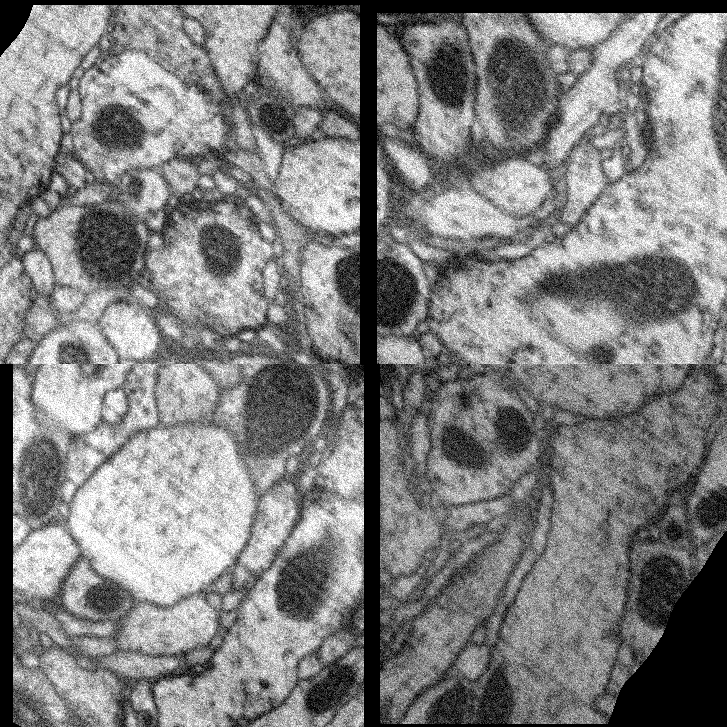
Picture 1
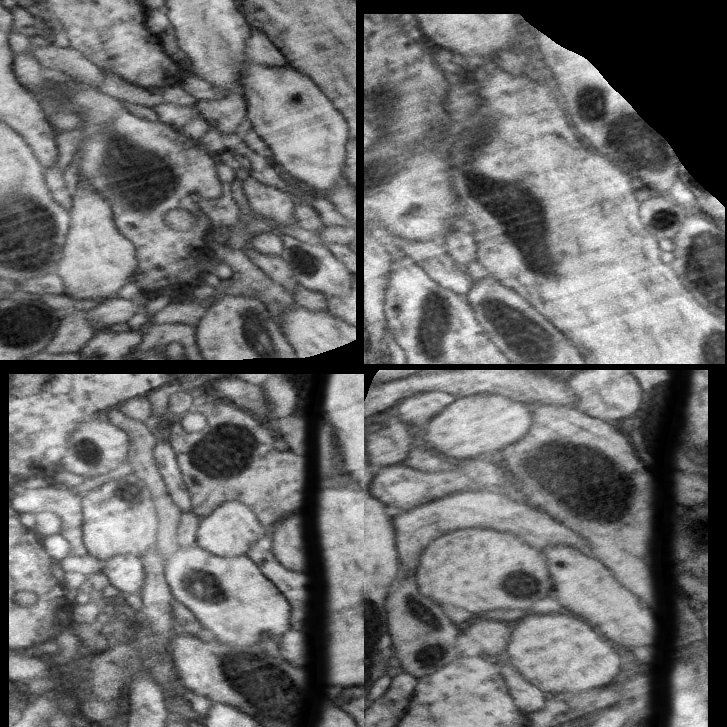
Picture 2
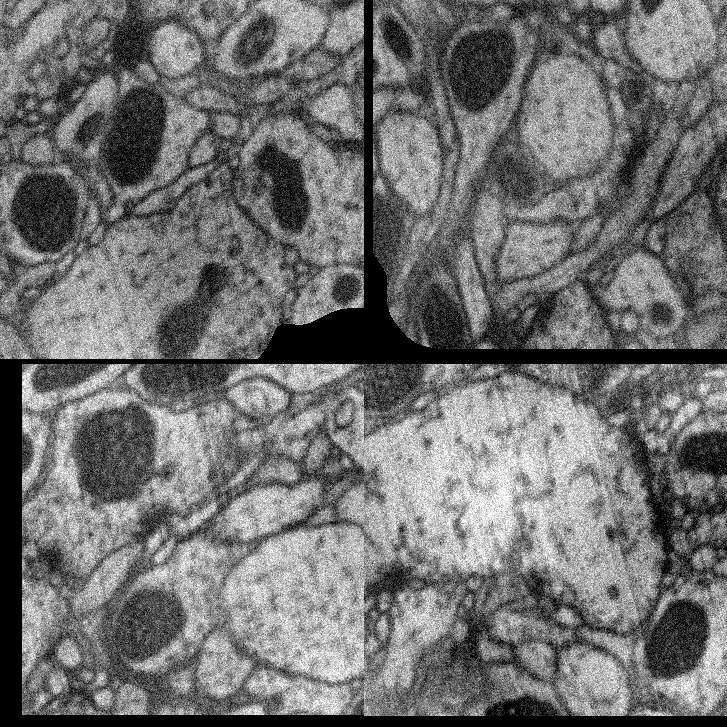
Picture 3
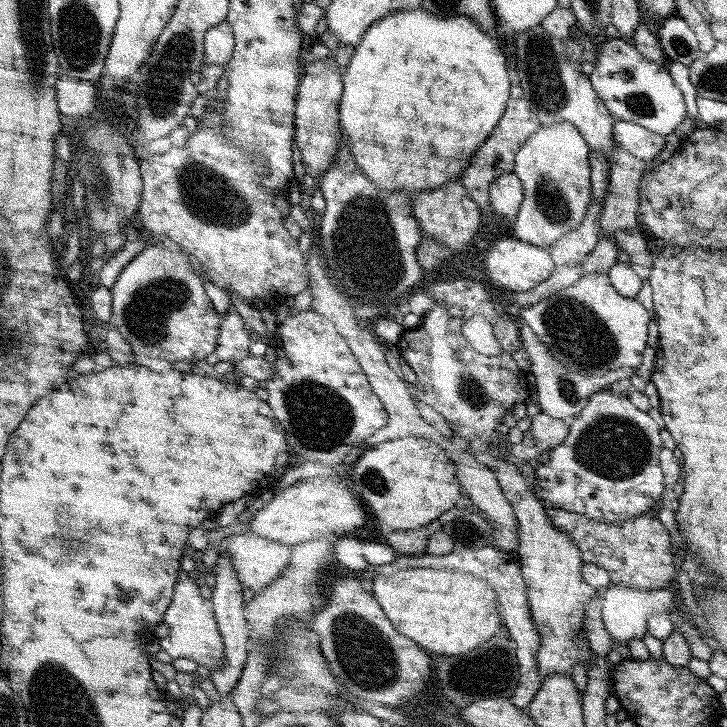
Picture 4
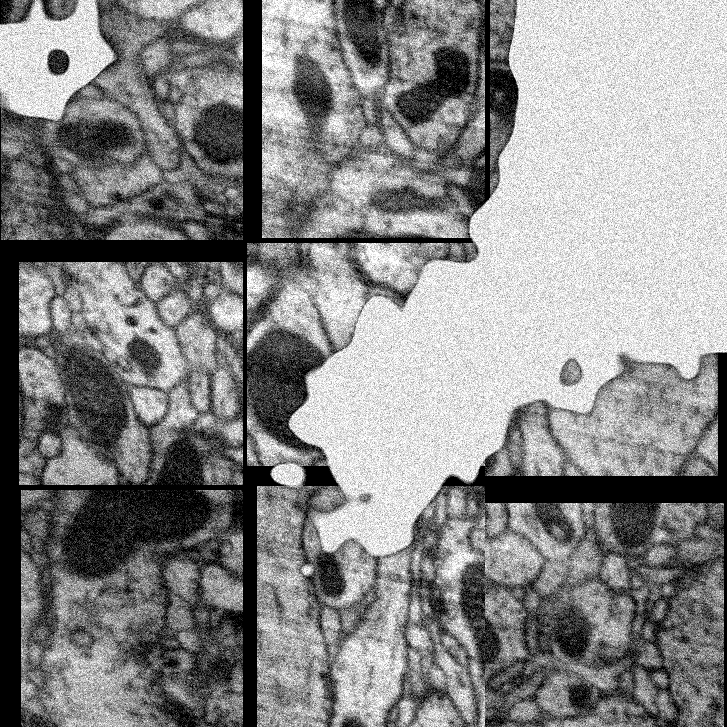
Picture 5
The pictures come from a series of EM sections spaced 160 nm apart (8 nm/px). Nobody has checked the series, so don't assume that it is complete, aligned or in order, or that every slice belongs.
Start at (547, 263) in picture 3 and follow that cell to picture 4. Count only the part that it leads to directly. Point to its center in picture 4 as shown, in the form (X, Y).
(558, 707)

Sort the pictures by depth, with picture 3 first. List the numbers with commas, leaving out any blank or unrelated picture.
3, 4, 1, 5, 2

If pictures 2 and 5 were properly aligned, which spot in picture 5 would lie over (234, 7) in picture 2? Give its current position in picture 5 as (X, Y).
(333, 699)

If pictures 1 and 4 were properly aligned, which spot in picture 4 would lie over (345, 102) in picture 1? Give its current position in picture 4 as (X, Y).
(420, 574)

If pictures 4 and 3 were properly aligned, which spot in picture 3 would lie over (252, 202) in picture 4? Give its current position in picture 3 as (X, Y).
(133, 496)

